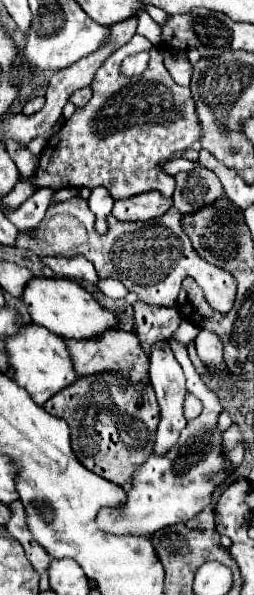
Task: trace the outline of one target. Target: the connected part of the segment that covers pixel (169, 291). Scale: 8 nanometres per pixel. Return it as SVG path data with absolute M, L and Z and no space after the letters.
M76 196L66 202L52 202L40 228L32 232L20 232L16 246L28 248L38 256L70 258L82 254L94 262L94 268L102 280L120 280L128 292L134 292L142 302L152 306L176 306L176 296L180 292L182 280L186 276L192 276L202 286L204 296L208 296L208 304L214 310L228 312L232 308L236 296L236 280L230 276L230 272L208 264L194 252L190 238L182 230L182 214L176 208L170 208L166 214L148 222L120 222L114 216L108 216L106 220L108 232L98 234L94 230L96 216L90 212L86 200Z

